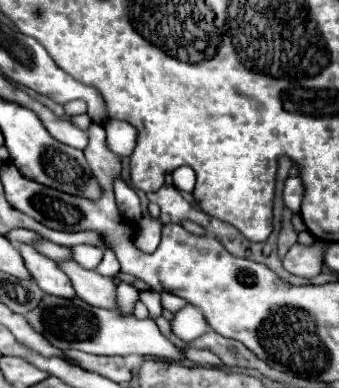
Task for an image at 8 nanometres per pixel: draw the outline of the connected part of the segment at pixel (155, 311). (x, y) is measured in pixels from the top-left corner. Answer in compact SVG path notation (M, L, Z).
M154 290L140 292L140 300L147 307L150 318L155 319L162 314L163 308L161 306L160 293Z

